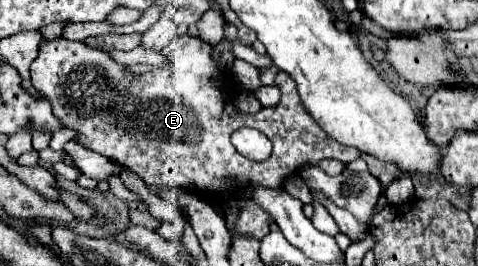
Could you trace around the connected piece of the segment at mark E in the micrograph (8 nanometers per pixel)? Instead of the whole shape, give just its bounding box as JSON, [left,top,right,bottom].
[31,35,359,239]

